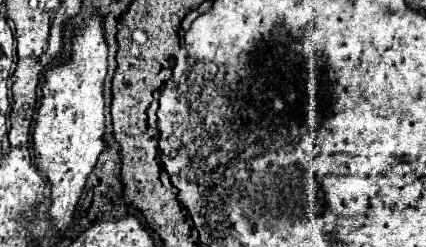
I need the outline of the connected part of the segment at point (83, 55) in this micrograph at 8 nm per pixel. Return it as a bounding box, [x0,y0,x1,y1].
[32,16,108,230]

